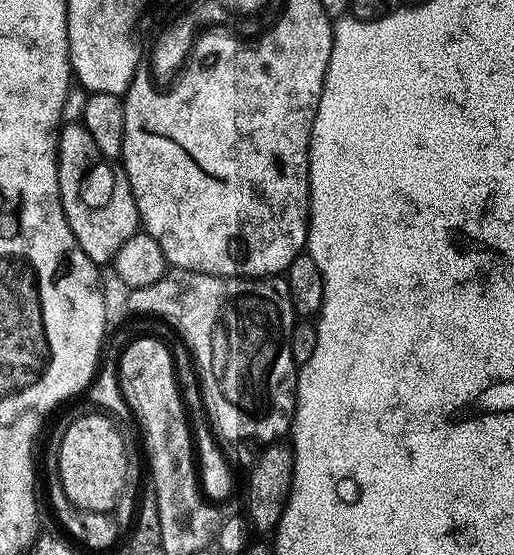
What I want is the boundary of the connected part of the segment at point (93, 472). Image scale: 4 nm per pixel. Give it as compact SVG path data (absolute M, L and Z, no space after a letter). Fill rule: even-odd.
M91 410L88 416L70 421L60 448L60 478L65 498L83 510L110 513L118 502L125 481L125 445L110 415Z

